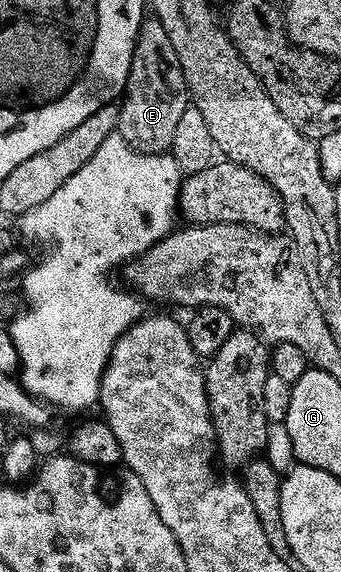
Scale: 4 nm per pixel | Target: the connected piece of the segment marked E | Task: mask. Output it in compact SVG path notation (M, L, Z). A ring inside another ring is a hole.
M156 17L146 18L135 45L135 57L131 61L129 83L119 103L121 116L117 129L121 136L139 153L163 155L173 150L175 129L183 113L191 106L189 86L183 77L175 45L167 37L167 29Z

